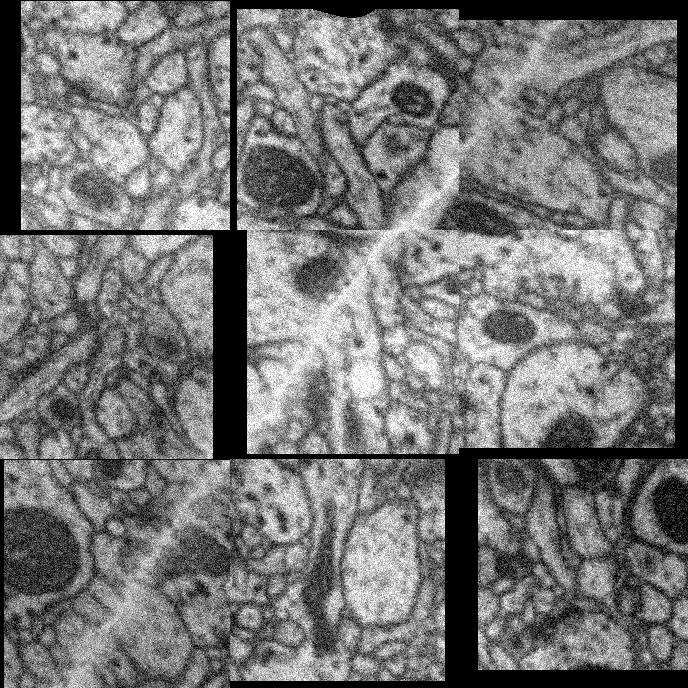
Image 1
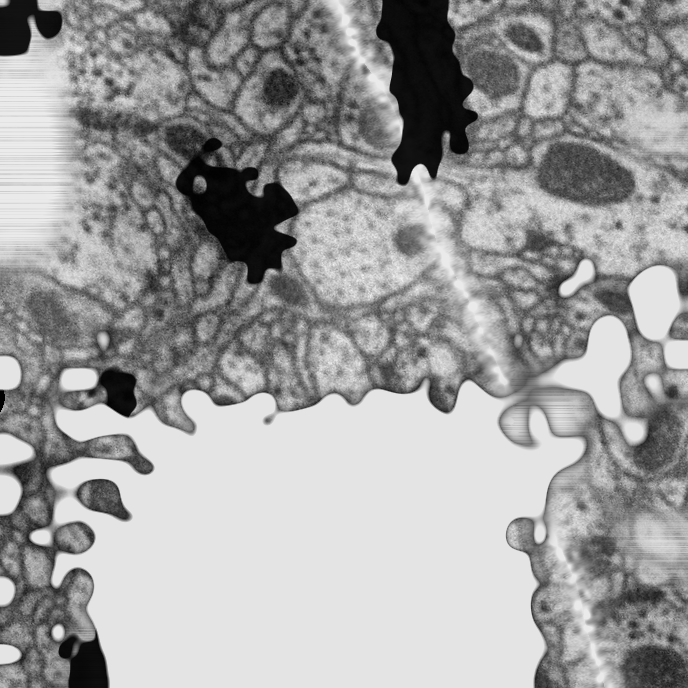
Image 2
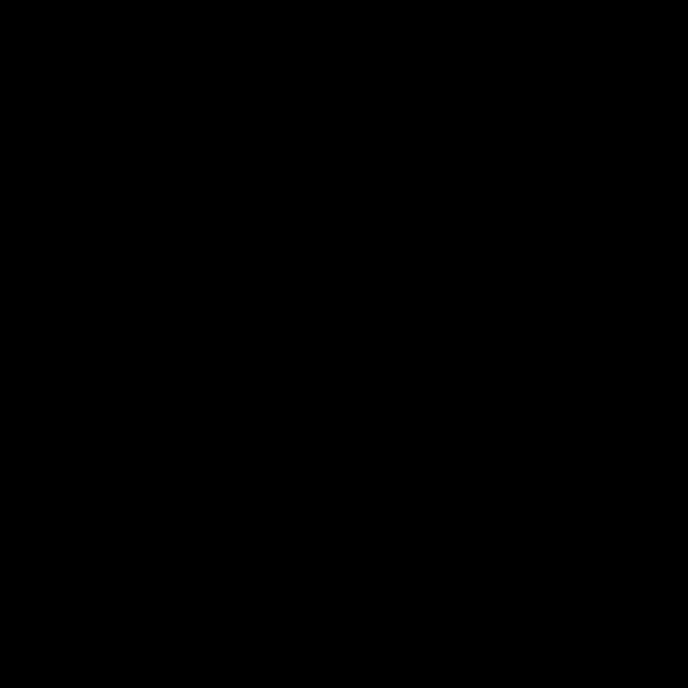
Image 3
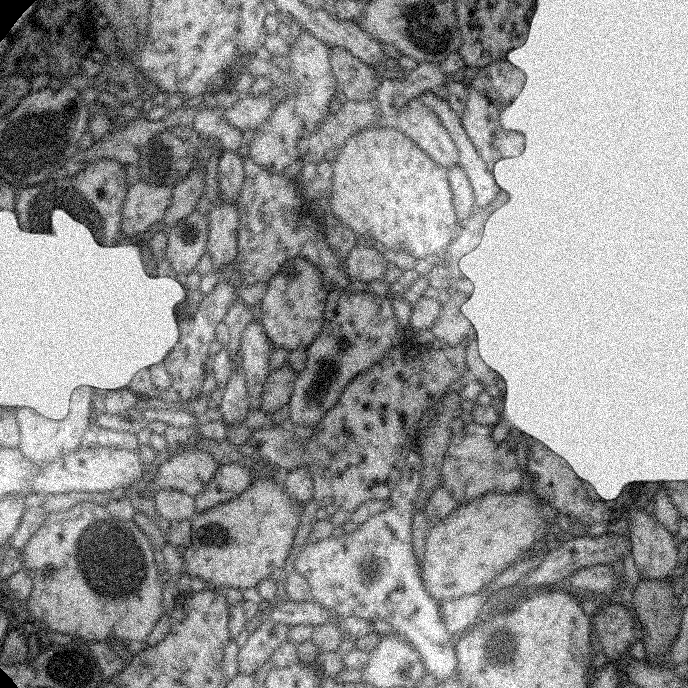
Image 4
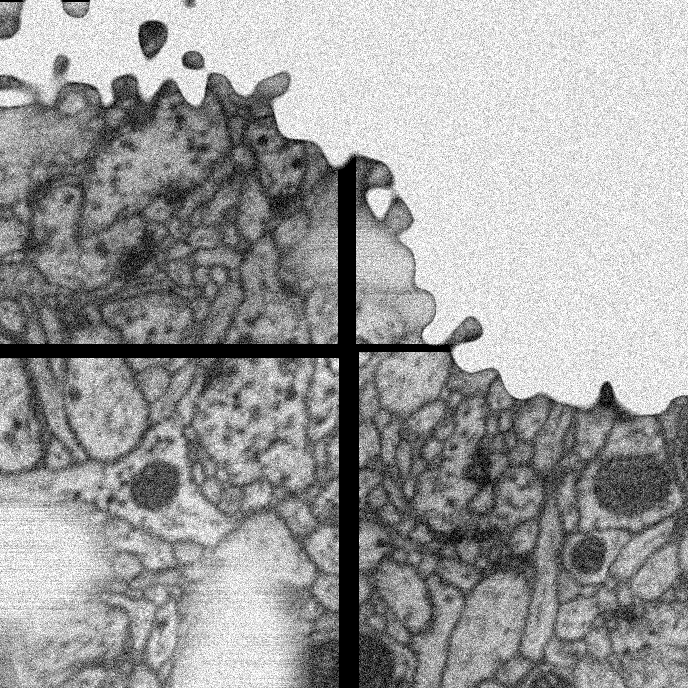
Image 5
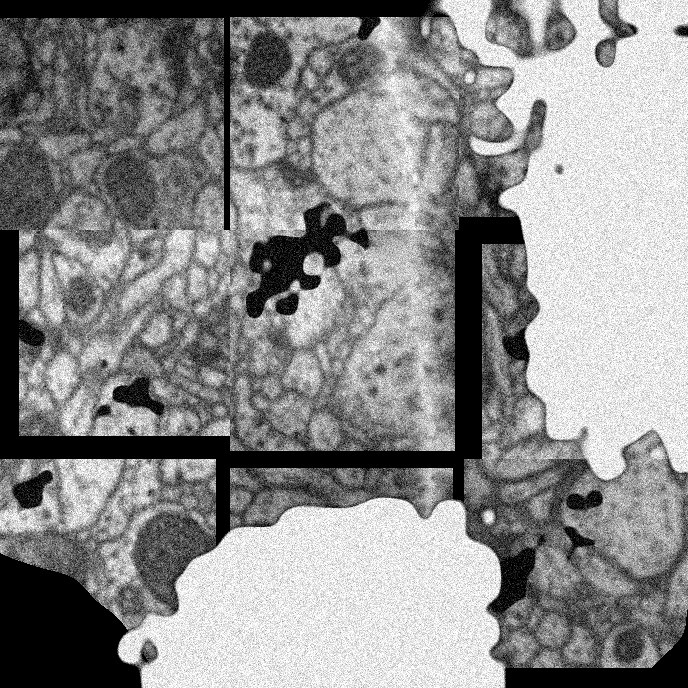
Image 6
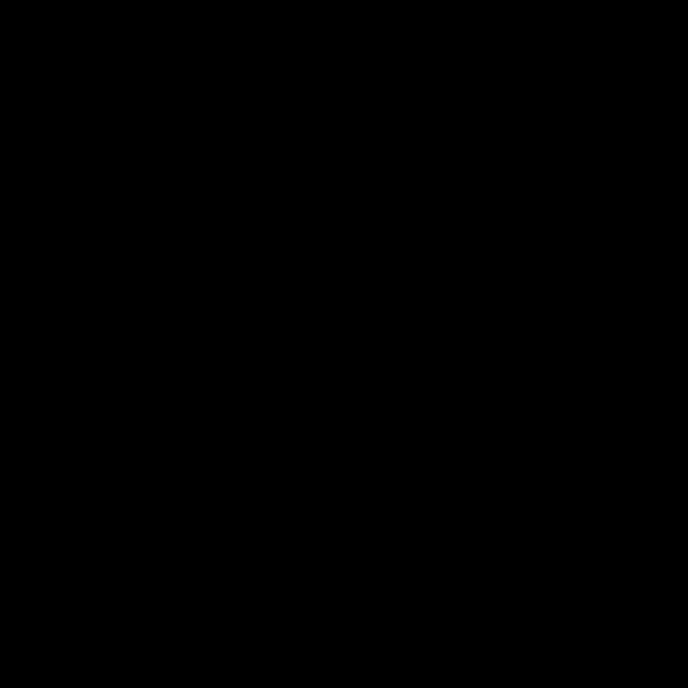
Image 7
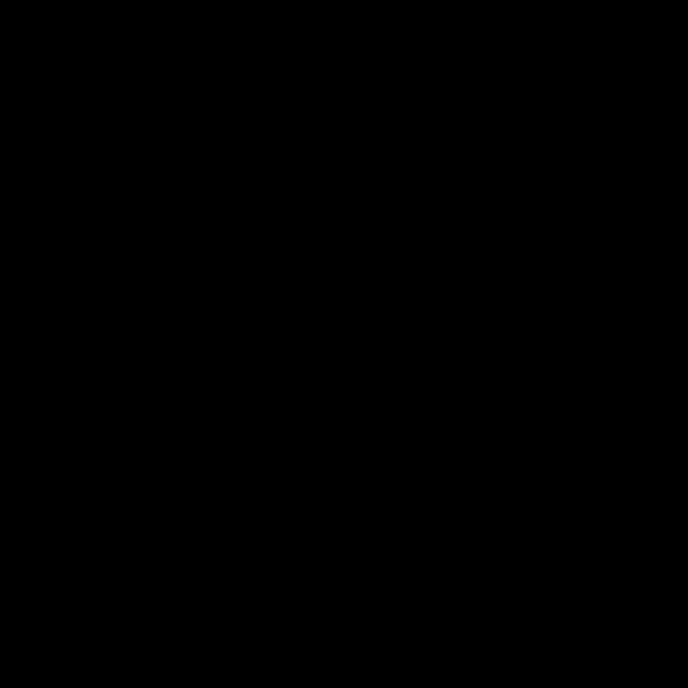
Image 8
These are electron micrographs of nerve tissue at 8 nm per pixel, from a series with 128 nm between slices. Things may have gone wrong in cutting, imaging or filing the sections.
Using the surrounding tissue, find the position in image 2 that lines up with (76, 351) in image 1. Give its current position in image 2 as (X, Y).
(207, 298)

